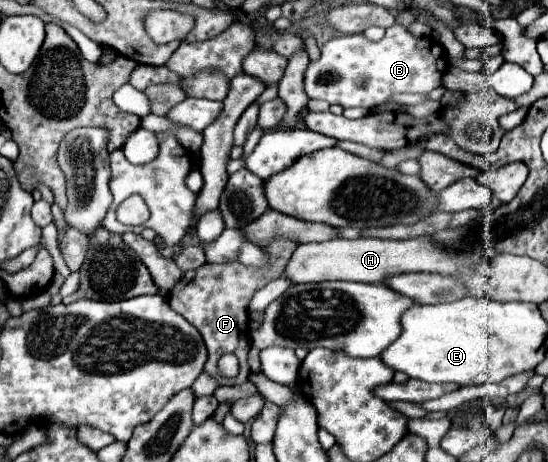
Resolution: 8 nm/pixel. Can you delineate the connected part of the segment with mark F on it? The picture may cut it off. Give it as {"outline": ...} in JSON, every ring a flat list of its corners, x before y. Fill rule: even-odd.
{"outline":[[273,240,273,244,269,244,265,250,271,256,271,264,255,270,255,268,245,268,239,262,233,264,203,264,201,268,195,270,195,276,191,280,191,272,185,272,183,278,175,284,175,288,169,294,169,306,181,314,189,324,193,324,201,336,203,342,209,350,209,358,205,362,205,372,217,380,219,386,239,386,243,382,249,380,251,368,247,364,247,352,249,352,249,340,245,338,249,332,249,312,247,306,253,298,253,294,263,288,265,284,269,284,271,280,279,278,281,272,285,270,289,256,293,254,293,248,297,248,297,244,293,244,293,240],[225,352,233,352,239,358,239,366,241,372,237,378,223,378,217,372,217,360,221,358,221,354]]}

